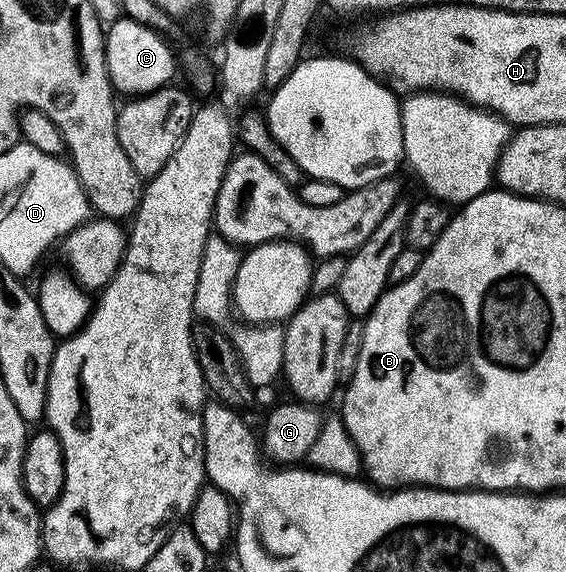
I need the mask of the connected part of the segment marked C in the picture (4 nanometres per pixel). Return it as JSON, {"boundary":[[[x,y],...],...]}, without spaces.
{"boundary":[[[120,16],[106,26],[103,50],[111,88],[116,94],[152,93],[154,89],[164,88],[170,82],[167,80],[177,73],[177,53],[171,50],[167,41],[170,40],[164,34],[137,23],[131,17]]]}

